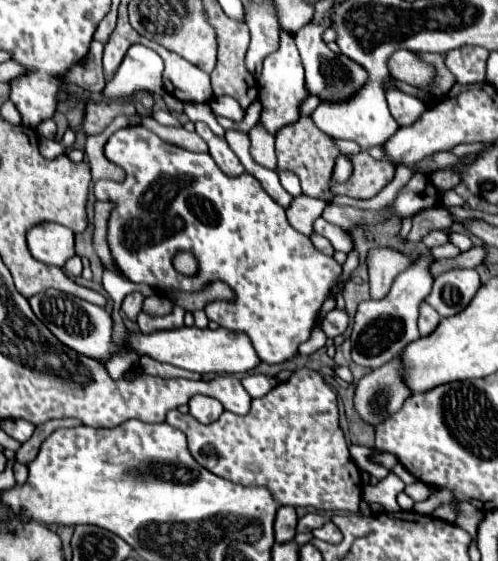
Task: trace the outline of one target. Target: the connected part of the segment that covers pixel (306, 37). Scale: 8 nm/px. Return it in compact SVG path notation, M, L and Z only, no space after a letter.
M307 23L303 29L295 33L295 43L301 53L301 61L305 67L305 81L307 81L307 91L309 95L317 95L321 101L347 101L351 99L363 85L369 81L369 73L363 67L349 67L351 63L339 61L337 55L323 43L321 33L323 25L311 25Z

